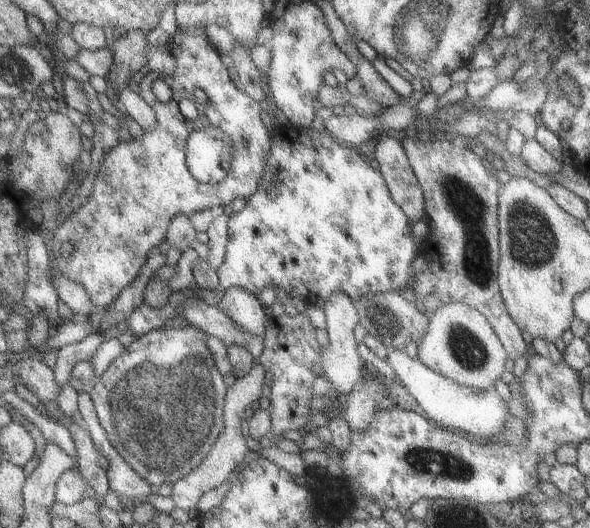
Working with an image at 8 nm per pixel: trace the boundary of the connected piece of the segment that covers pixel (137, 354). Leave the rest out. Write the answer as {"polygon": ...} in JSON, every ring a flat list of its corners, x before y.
{"polygon":[[190,325,179,327,178,329,176,327,164,328,160,326,159,328,149,330,129,343,128,346,124,347,124,350,108,364,104,372,102,372,94,382,89,384,87,388,87,393,90,395,95,410,95,415,113,449,126,461,126,464,130,466,131,470,149,485,154,484,154,486,159,487,160,484,172,484,180,480,183,476,186,476,186,474,195,466,198,466,200,461,208,454,210,447,214,444,216,437,222,430,223,420,221,414,227,386,224,384,223,376,215,367,211,354,205,347,205,336,206,334,200,329]]}

